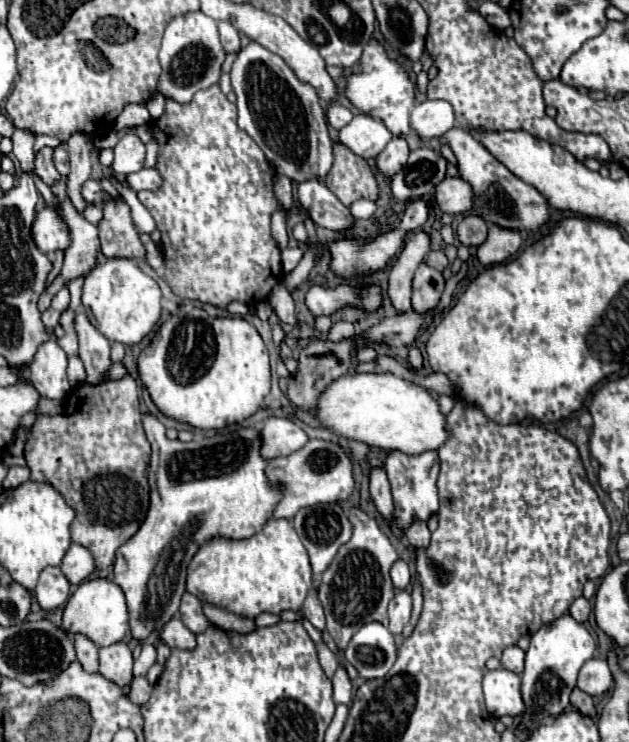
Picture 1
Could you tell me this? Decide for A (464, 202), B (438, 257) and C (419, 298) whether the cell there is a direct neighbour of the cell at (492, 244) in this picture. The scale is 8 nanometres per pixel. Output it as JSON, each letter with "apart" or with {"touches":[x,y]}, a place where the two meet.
{"A":"apart","B":"apart","C":"apart"}

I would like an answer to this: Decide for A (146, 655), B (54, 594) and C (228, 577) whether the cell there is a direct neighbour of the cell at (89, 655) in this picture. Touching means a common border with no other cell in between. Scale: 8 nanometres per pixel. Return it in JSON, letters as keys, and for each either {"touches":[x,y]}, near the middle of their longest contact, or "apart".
{"A":"apart","B":"apart","C":"apart"}

